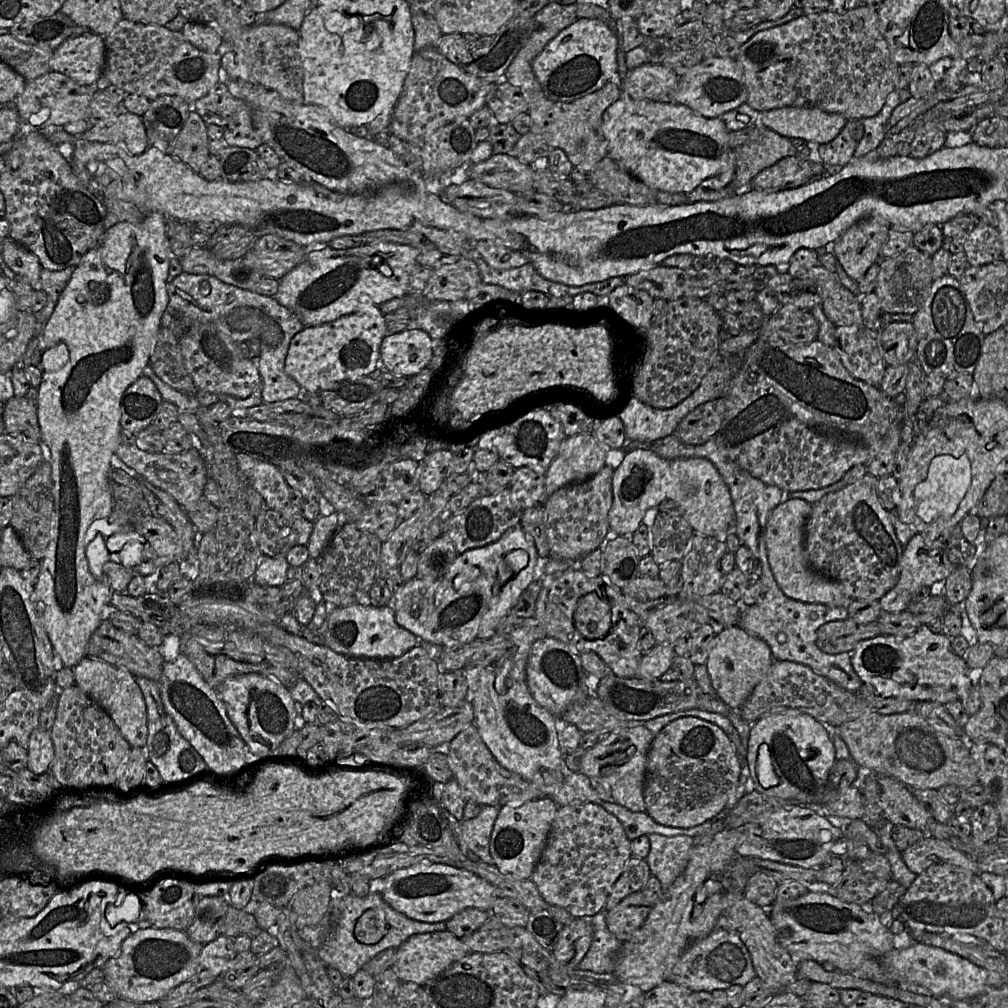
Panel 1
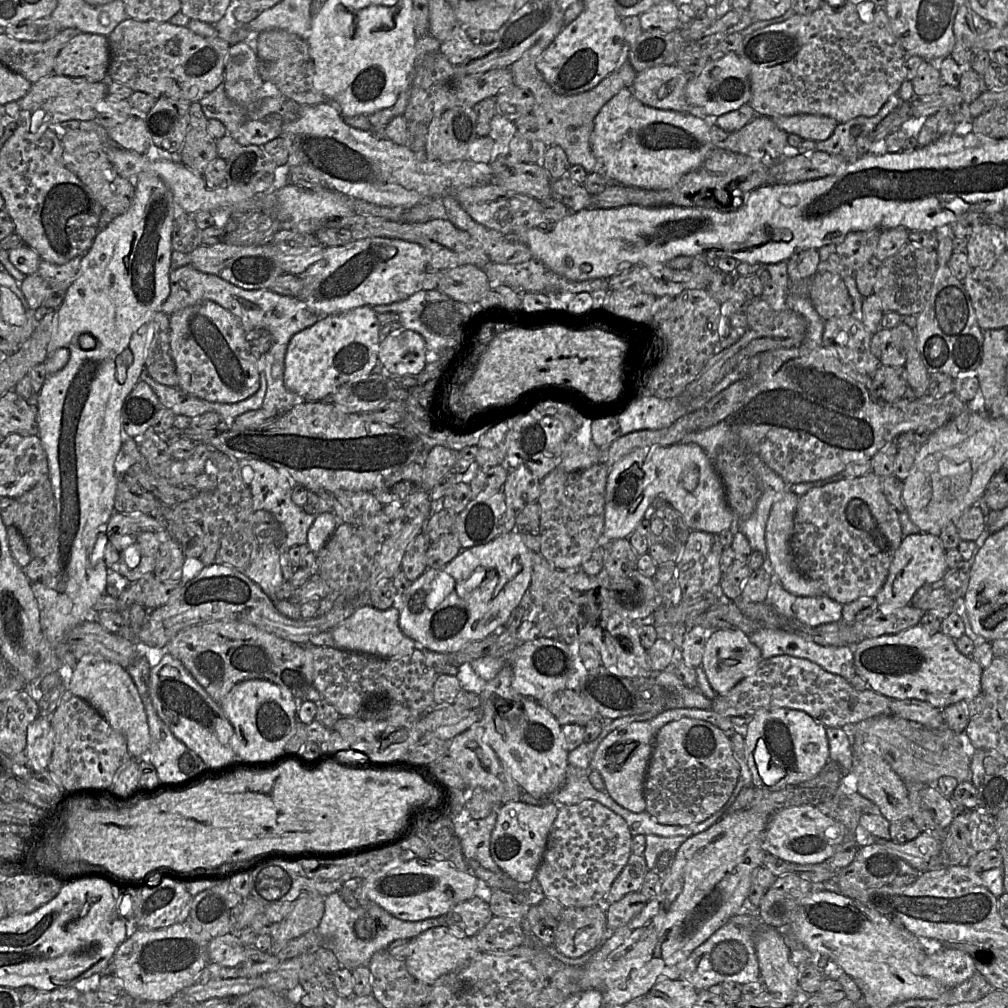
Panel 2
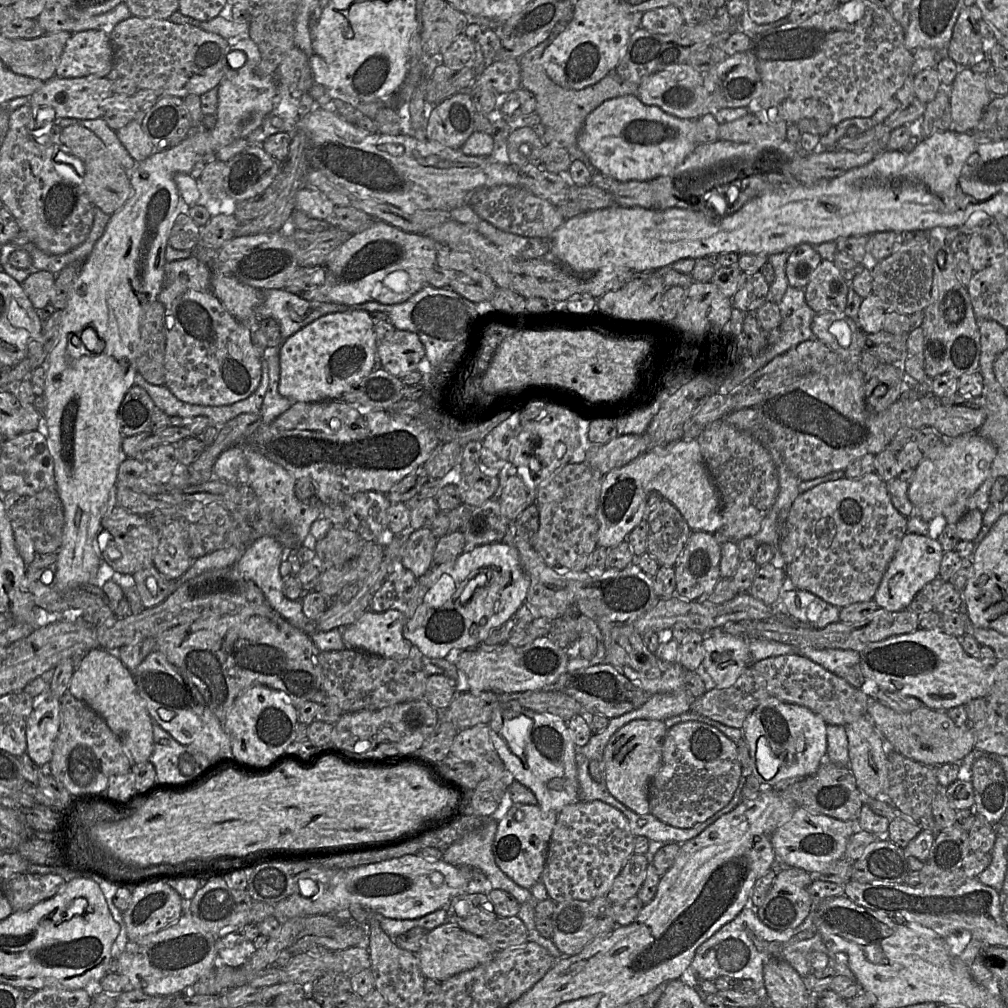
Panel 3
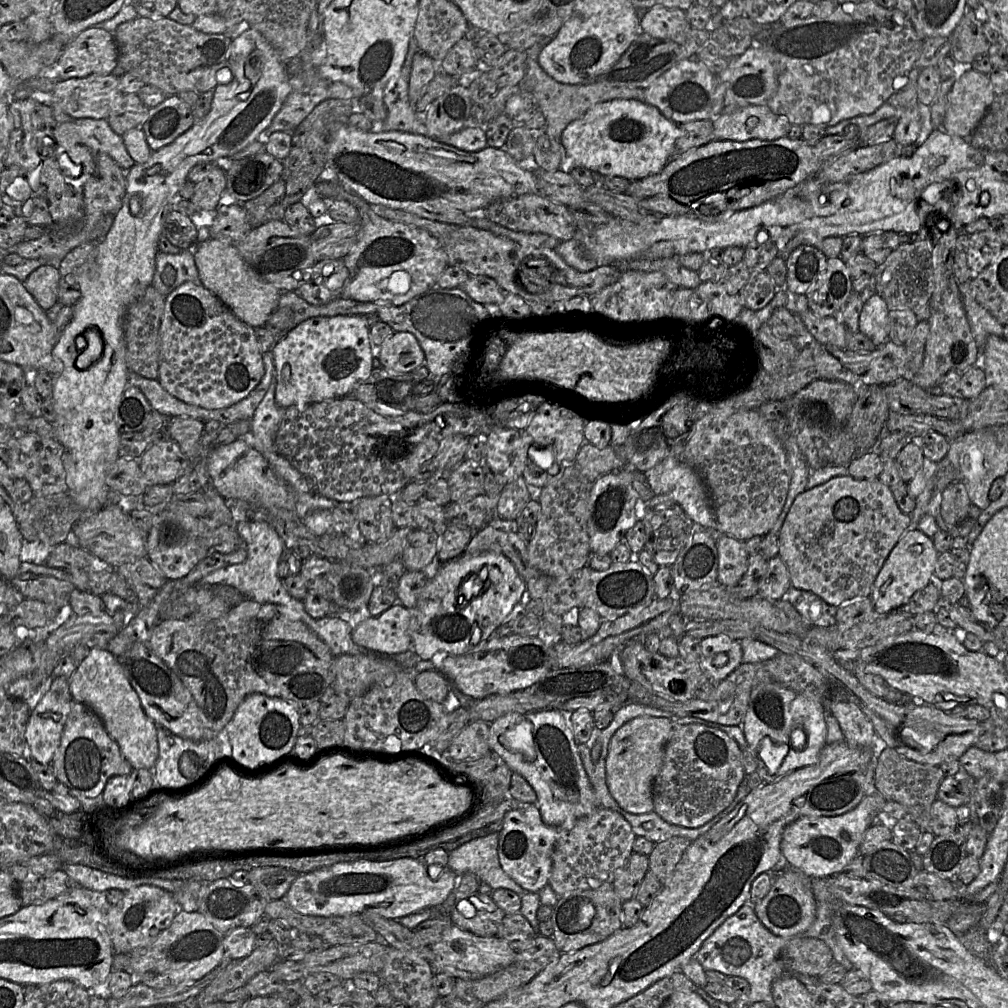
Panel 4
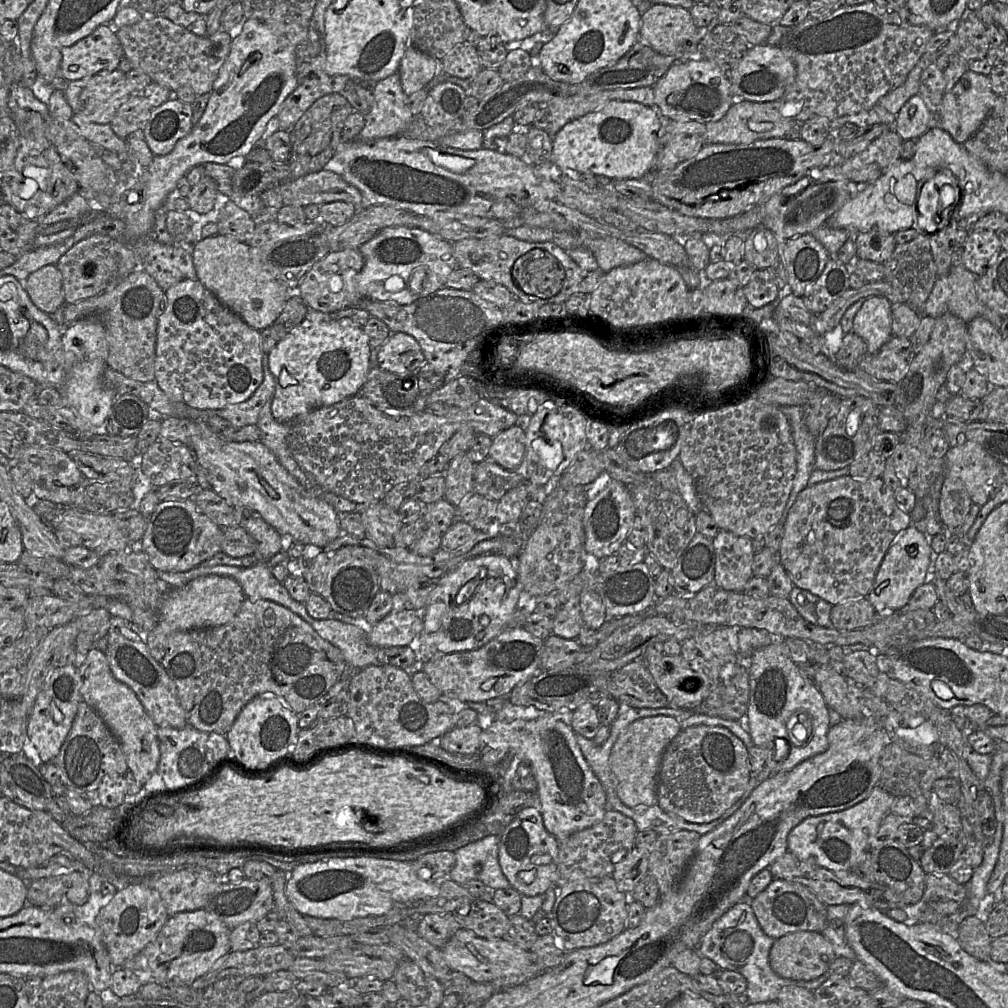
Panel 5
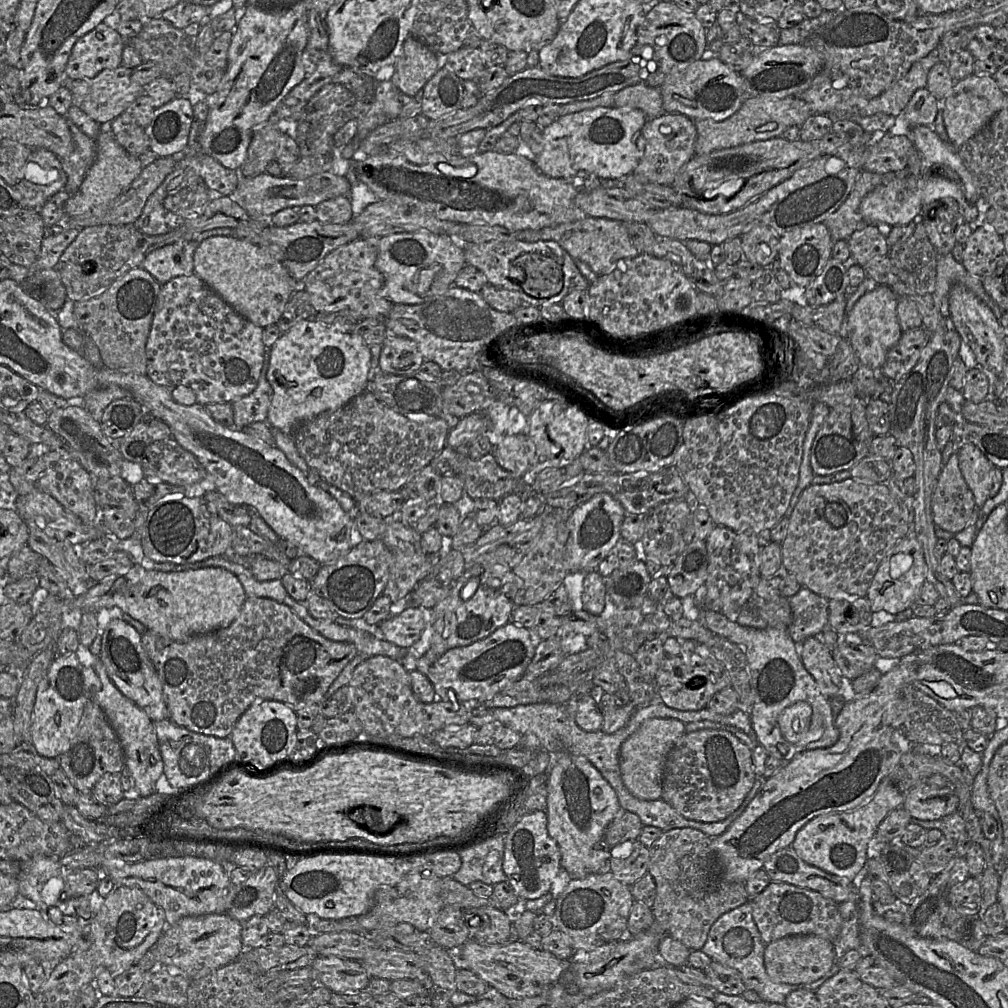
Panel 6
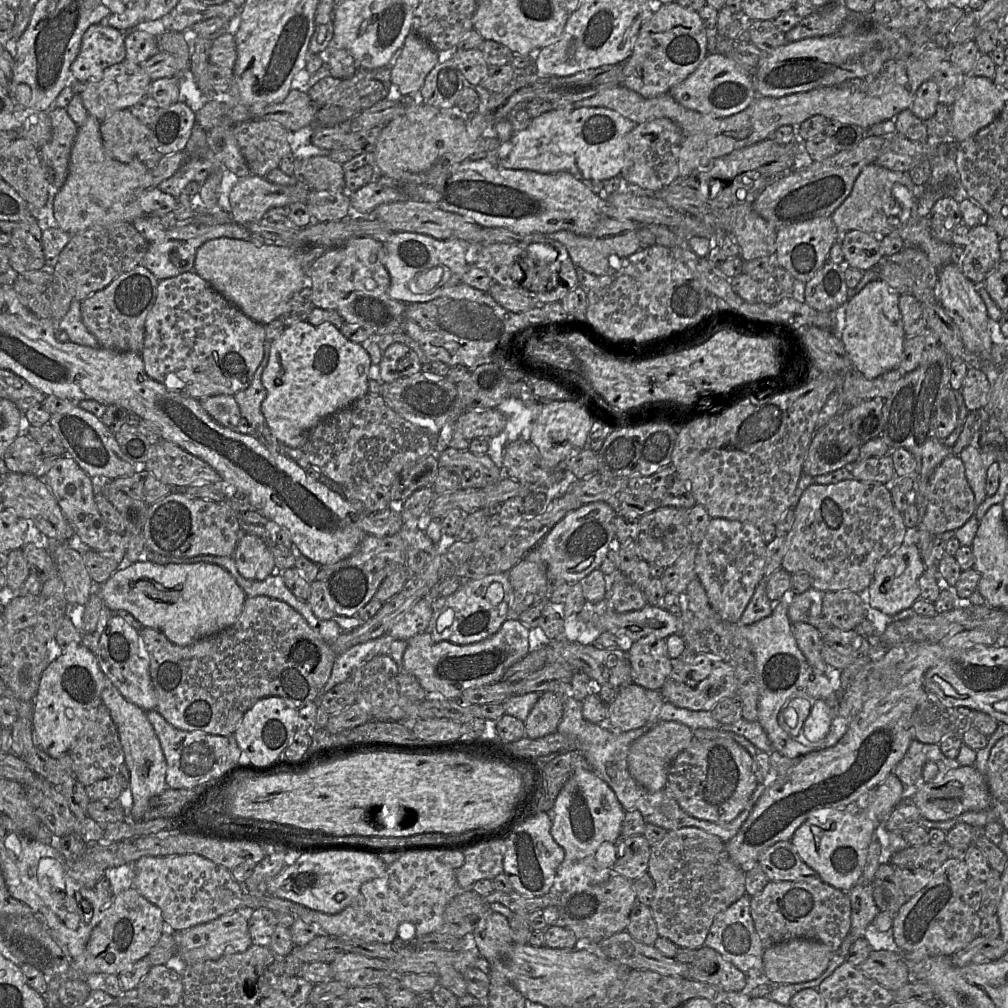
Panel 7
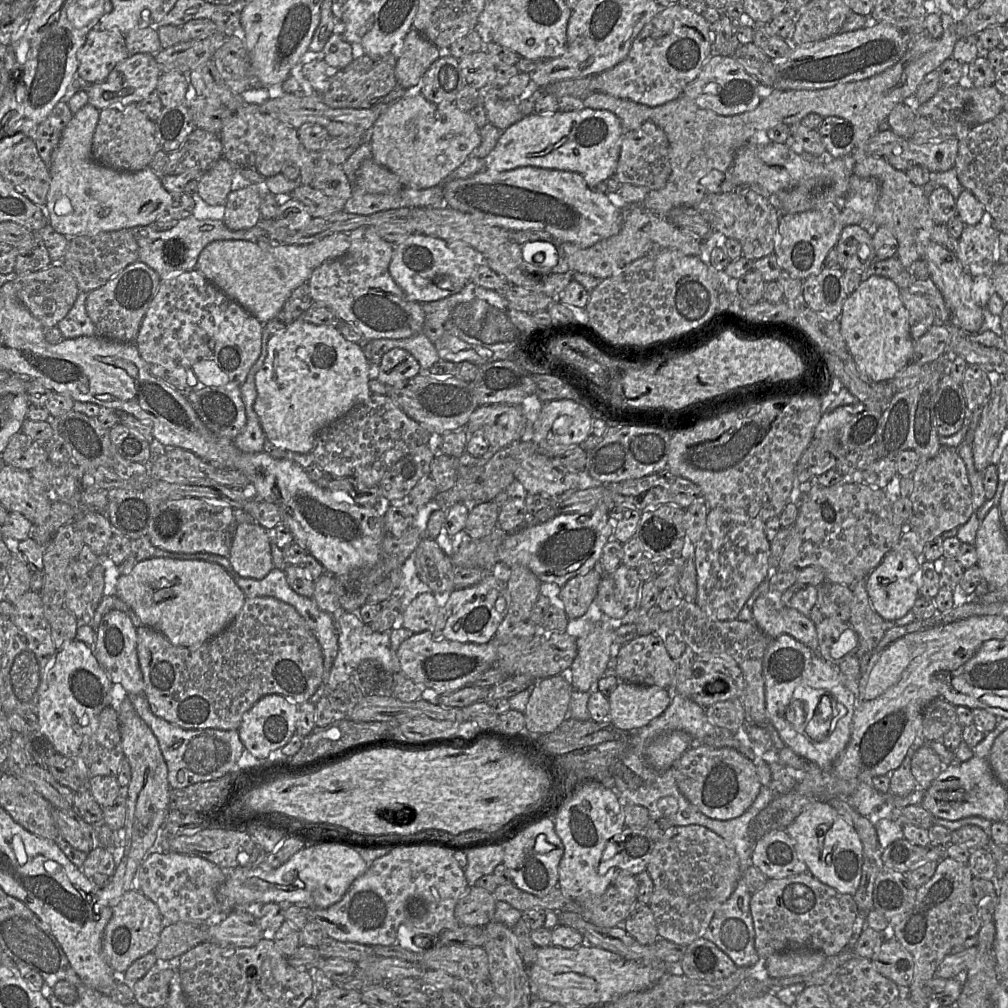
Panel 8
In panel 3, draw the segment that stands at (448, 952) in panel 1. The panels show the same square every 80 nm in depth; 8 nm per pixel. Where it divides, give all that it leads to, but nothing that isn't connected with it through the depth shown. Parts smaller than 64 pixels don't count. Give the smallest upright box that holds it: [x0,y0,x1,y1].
[416,921,495,982]

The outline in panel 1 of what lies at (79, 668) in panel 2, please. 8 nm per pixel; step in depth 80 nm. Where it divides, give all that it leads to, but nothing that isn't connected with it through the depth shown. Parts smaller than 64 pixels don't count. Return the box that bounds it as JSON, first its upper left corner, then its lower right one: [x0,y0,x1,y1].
[72,655,148,747]

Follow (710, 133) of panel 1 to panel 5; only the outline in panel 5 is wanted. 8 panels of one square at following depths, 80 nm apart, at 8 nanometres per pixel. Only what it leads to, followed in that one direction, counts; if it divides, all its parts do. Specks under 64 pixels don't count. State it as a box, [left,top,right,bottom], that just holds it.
[551,100,661,180]

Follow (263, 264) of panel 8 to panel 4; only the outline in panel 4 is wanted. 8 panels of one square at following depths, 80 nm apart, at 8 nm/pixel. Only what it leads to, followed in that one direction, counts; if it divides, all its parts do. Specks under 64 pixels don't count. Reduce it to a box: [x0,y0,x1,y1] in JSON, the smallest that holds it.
[192,238,281,328]

